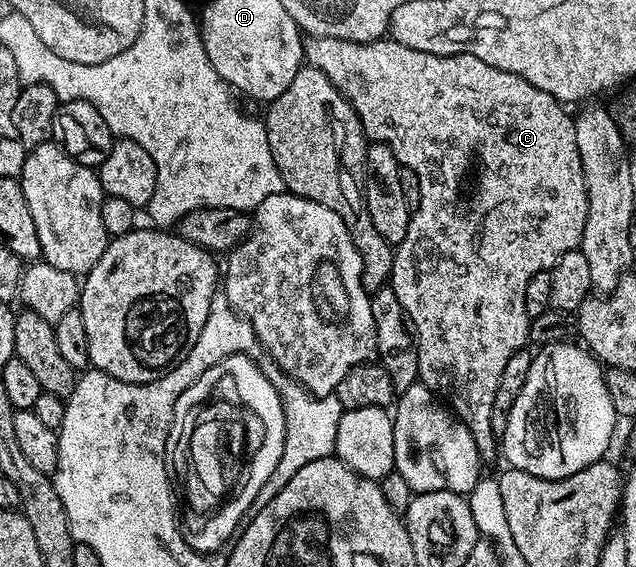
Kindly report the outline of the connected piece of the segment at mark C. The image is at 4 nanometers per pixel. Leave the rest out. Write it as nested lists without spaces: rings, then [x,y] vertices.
[[[311,36],[304,44],[304,60],[309,67],[324,73],[332,86],[336,86],[336,90],[340,90],[343,98],[354,107],[367,141],[388,145],[392,154],[396,154],[399,165],[412,170],[416,178],[420,178],[420,206],[413,209],[404,242],[395,247],[394,265],[390,271],[388,286],[394,291],[396,298],[400,298],[400,306],[406,312],[414,342],[418,345],[420,383],[433,390],[435,396],[445,401],[450,411],[464,422],[464,426],[468,426],[476,442],[476,450],[483,461],[490,462],[490,459],[494,455],[497,457],[500,452],[499,433],[492,430],[492,398],[496,398],[496,386],[500,386],[500,374],[504,374],[508,358],[527,347],[530,334],[532,318],[526,313],[524,290],[528,290],[528,282],[532,282],[536,274],[549,272],[557,260],[564,258],[564,254],[579,247],[585,222],[588,220],[588,190],[585,188],[584,166],[581,165],[576,144],[575,117],[566,113],[569,111],[559,104],[556,98],[532,86],[532,82],[511,72],[496,70],[496,66],[488,66],[488,62],[480,62],[480,58],[472,54],[424,54],[420,50],[400,46],[400,42],[389,38],[357,44],[344,38]]]

